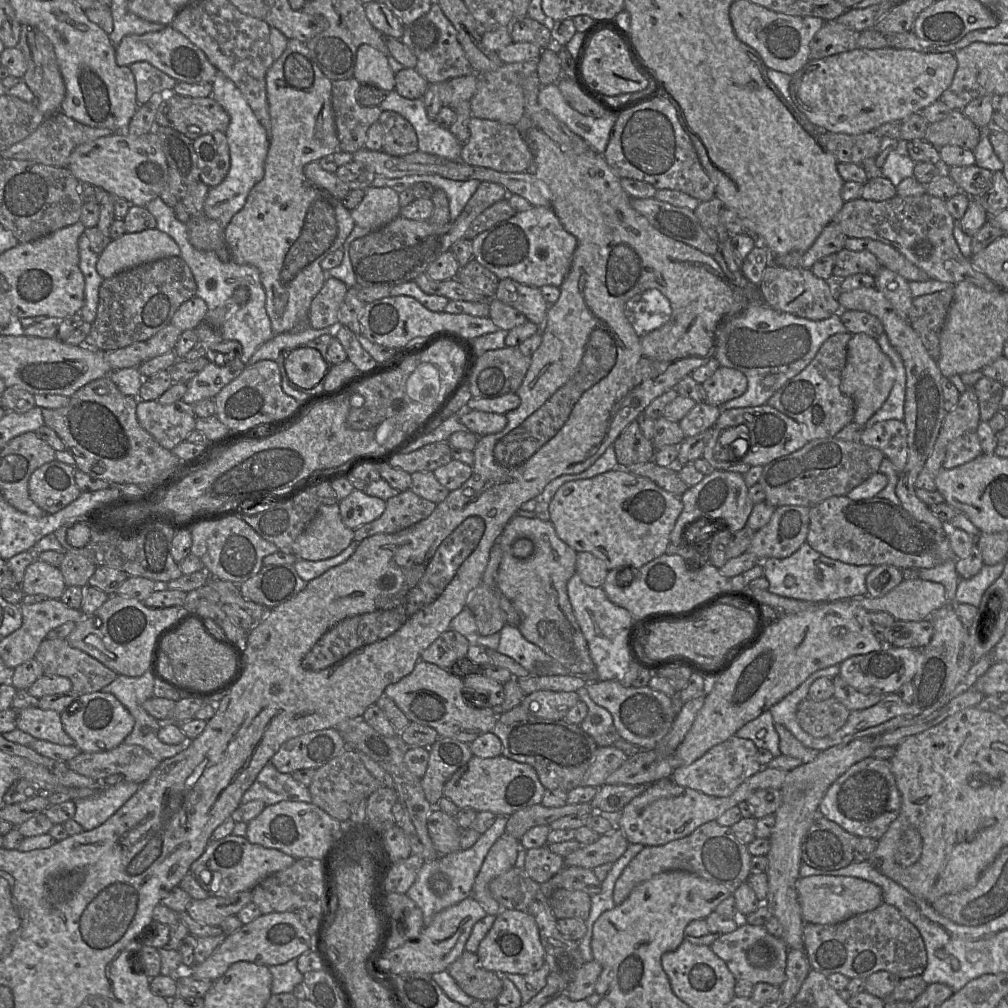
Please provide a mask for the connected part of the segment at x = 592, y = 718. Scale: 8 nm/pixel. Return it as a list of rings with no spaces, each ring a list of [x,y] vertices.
[[[587,683],[577,694],[587,705],[588,714],[578,726],[596,742],[598,747],[611,746],[619,739],[611,713],[597,705],[589,696]]]

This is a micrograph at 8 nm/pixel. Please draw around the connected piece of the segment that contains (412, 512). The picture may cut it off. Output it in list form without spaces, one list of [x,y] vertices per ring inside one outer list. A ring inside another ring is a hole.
[[[410,489],[400,492],[386,501],[385,510],[379,518],[354,530],[353,541],[360,543],[375,534],[392,534],[406,529],[429,517],[436,505]]]

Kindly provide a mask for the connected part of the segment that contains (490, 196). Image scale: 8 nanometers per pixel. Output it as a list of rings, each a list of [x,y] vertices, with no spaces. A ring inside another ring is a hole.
[[[481,182],[460,215],[447,224],[438,225],[430,220],[412,220],[397,216],[388,224],[356,238],[348,248],[356,287],[394,287],[413,281],[441,254],[450,251],[454,243],[465,239],[472,222],[488,207],[505,199],[508,193],[510,192],[502,185]]]

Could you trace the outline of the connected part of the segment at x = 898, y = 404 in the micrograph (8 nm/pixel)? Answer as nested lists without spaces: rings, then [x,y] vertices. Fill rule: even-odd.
[[[885,333],[877,337],[876,341],[882,351],[890,357],[896,370],[896,378],[887,400],[884,402],[881,408],[870,417],[865,427],[870,427],[877,422],[882,422],[885,420],[903,420],[904,418],[906,371],[902,358],[896,349],[890,344]]]

